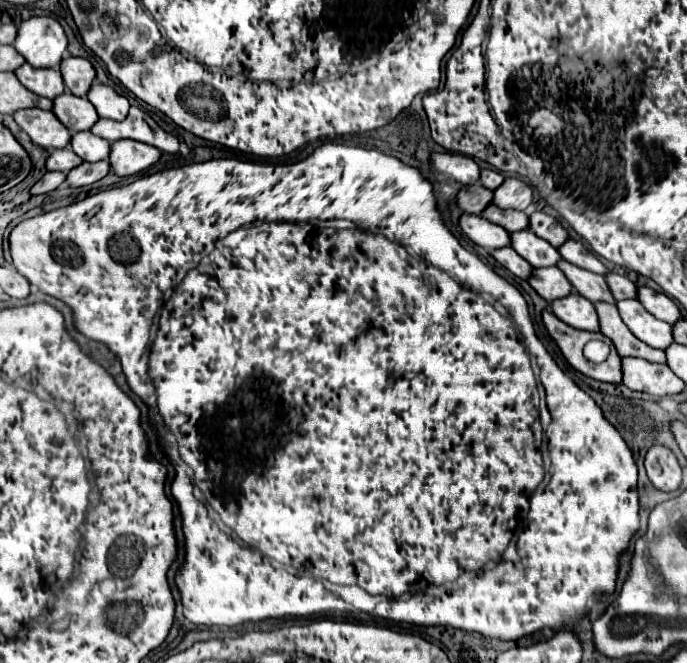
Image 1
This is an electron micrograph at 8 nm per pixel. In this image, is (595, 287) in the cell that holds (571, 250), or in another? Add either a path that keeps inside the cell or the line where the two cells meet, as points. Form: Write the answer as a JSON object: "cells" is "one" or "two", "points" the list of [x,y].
{"cells":"two","points":[[561,259],[567,260],[570,264],[574,264],[574,266],[584,268],[584,270],[604,275]]}

